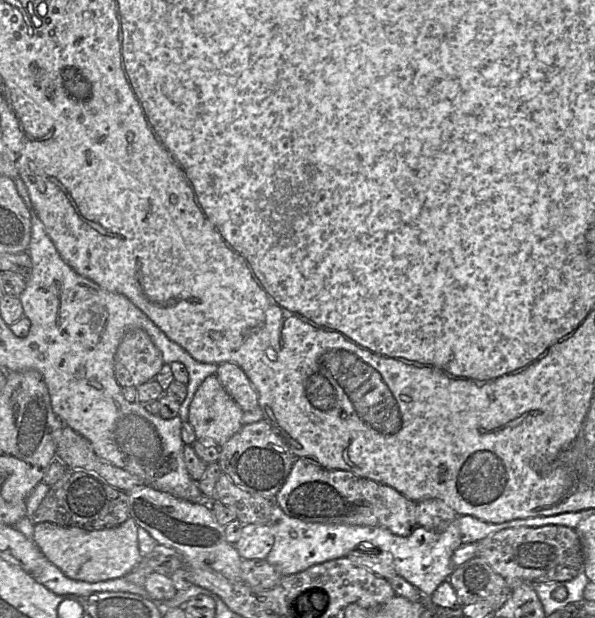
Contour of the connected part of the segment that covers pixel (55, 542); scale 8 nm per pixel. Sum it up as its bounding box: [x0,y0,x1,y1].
[32,517,141,583]

